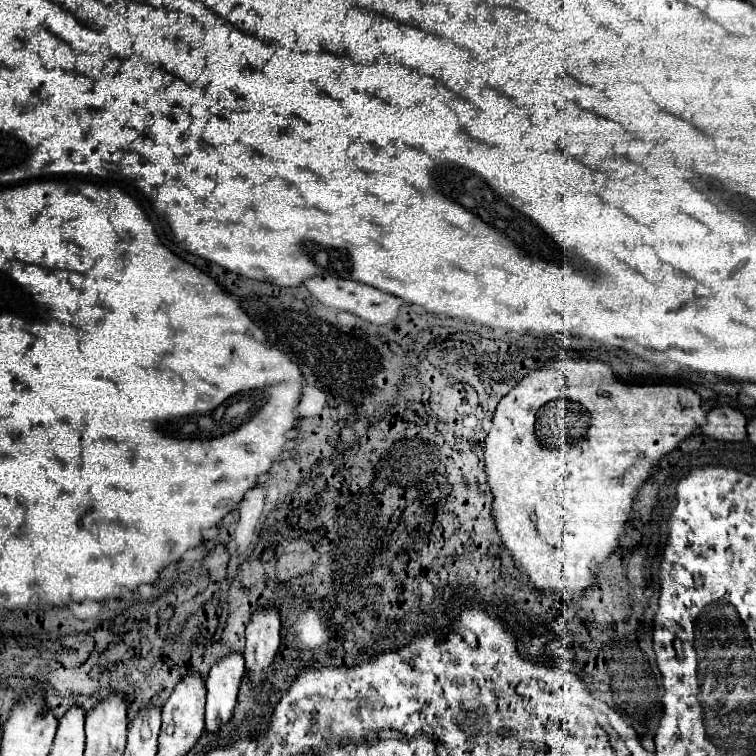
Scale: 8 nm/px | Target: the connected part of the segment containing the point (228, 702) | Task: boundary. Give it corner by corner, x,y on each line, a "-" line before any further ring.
230,653
212,665
206,677
206,731
218,731
218,727
232,717
244,673
246,667
242,653

